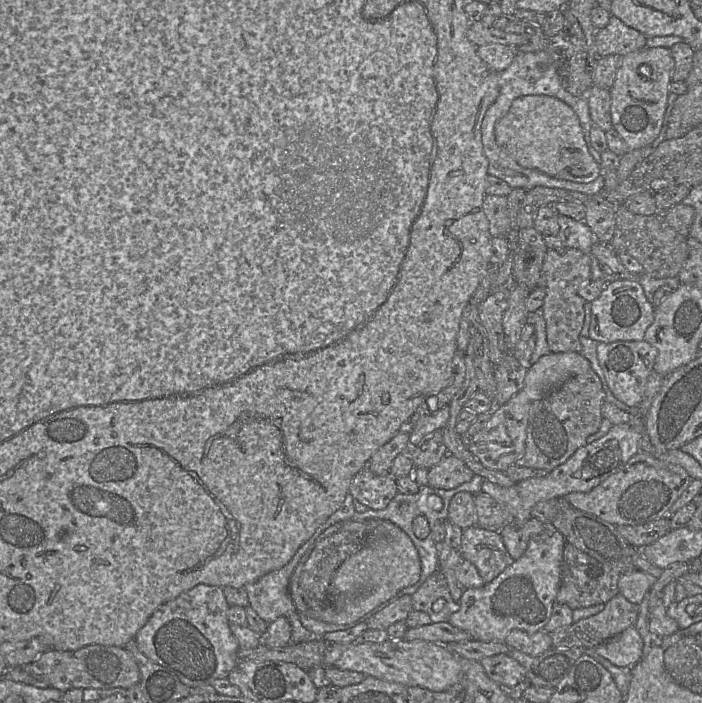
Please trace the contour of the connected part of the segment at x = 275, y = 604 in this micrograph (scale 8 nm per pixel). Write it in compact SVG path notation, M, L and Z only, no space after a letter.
M303 544L284 567L262 576L244 586L249 606L269 625L279 617L285 617L291 625L291 641L295 644L311 642L318 637L301 623L289 594L289 582L300 559L307 551Z

